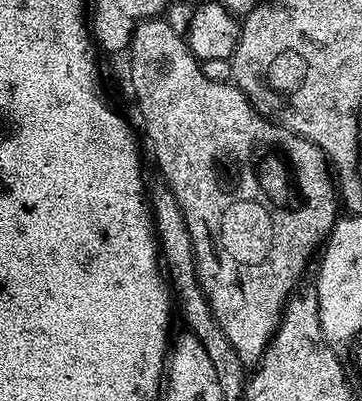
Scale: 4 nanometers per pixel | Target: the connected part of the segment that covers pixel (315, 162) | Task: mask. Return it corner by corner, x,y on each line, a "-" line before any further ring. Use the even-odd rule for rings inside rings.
165,19
139,21
127,56
145,131
191,235
203,295
241,362
256,366
281,324
281,314
294,296
293,288
337,222
337,193
325,162
327,154
315,142
253,108
248,95
236,84
209,79
202,62
190,51
188,40

